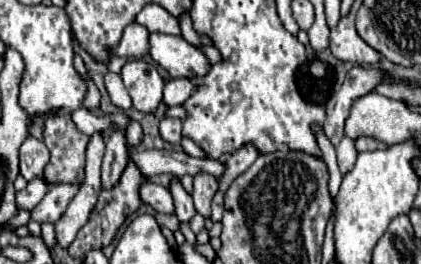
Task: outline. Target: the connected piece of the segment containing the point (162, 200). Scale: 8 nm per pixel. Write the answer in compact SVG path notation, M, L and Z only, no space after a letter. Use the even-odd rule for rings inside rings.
M149 180L141 182L141 186L139 186L139 196L141 196L141 200L143 200L145 204L153 206L157 212L171 214L171 212L175 210L175 208L173 208L173 198L171 198L169 190L163 188L163 186L157 186L157 184L149 182Z

